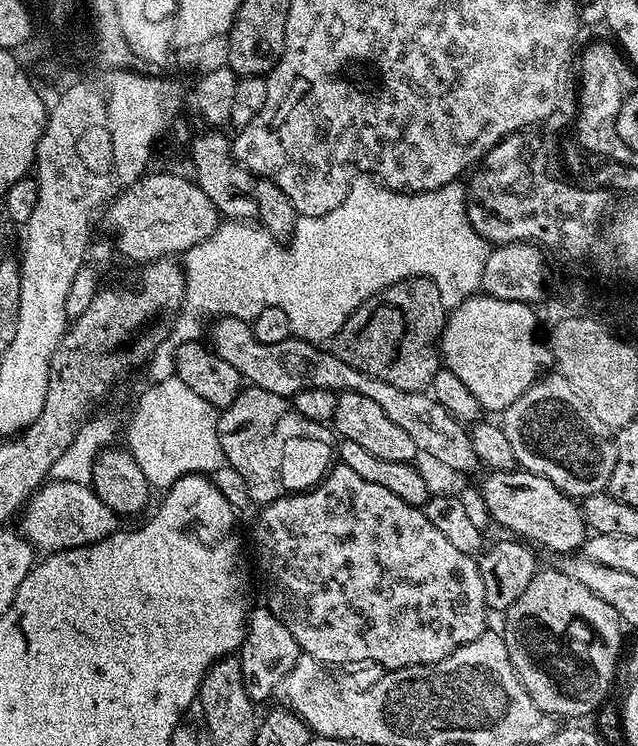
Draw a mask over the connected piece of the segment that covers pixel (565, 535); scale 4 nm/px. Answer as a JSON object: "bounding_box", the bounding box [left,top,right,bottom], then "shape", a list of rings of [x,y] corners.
{"bounding_box":[479,471,586,554],"shape":[[[489,471],[487,475],[484,484],[479,485],[479,490],[484,496],[491,519],[496,524],[500,523],[502,527],[509,528],[512,531],[509,533],[533,545],[541,544],[554,552],[564,552],[560,554],[575,553],[572,552],[575,548],[576,551],[583,549],[586,541],[584,514],[581,505],[573,497],[559,492],[546,478],[536,476],[532,472]]]}

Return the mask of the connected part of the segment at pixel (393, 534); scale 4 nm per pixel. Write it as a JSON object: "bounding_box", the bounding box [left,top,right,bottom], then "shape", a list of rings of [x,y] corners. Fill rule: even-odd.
{"bounding_box":[252,466,486,670],"shape":[[[336,466],[311,490],[285,495],[272,504],[263,505],[259,512],[260,517],[256,520],[256,529],[252,536],[256,539],[256,560],[260,563],[260,572],[264,575],[265,586],[268,587],[266,606],[283,622],[286,630],[294,634],[294,642],[298,642],[301,653],[311,656],[313,661],[320,663],[321,660],[324,664],[360,664],[363,660],[373,660],[374,663],[381,664],[381,669],[384,670],[437,664],[463,644],[474,642],[474,638],[486,631],[486,605],[482,594],[479,563],[473,557],[462,554],[462,550],[457,550],[432,525],[430,518],[426,518],[424,511],[407,504],[385,486],[368,482],[346,467]]]}

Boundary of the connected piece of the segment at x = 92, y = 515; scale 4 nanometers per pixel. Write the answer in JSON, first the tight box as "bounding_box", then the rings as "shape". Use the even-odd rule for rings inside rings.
{"bounding_box":[22,480,118,554],"shape":[[[52,480],[45,482],[28,497],[23,509],[24,528],[22,527],[22,535],[33,549],[39,550],[41,553],[51,554],[61,552],[64,548],[81,548],[84,544],[96,544],[100,540],[104,540],[107,536],[117,531],[118,516],[112,512],[110,506],[102,502],[99,497],[88,484],[75,484],[74,482],[66,482],[65,480]]]}

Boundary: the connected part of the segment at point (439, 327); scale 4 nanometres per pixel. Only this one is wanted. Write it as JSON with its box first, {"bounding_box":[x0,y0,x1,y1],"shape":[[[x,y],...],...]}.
{"bounding_box":[380,277,448,391],"shape":[[[408,277],[386,288],[382,298],[386,304],[401,311],[404,332],[395,357],[390,365],[382,370],[380,378],[400,390],[425,391],[431,387],[434,374],[442,366],[439,337],[444,330],[448,309],[441,302],[438,286],[435,286],[433,280],[428,277]]]}

